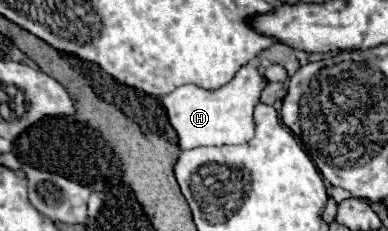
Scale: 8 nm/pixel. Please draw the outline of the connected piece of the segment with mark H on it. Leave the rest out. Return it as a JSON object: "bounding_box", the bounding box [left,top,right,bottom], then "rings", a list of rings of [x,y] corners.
{"bounding_box":[162,64,266,150],"rings":[[[246,64],[236,76],[218,90],[204,90],[194,84],[186,84],[168,94],[162,102],[170,124],[178,132],[180,150],[196,146],[222,146],[222,144],[244,144],[254,138],[254,106],[260,102],[260,94],[266,88],[266,78],[262,72]]]}

